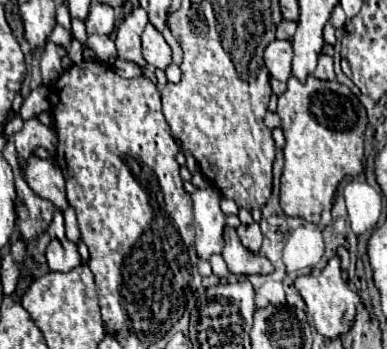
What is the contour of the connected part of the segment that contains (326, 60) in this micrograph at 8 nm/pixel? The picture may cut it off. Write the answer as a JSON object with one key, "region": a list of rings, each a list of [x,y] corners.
{"region":[[[322,54],[320,60],[318,60],[318,66],[314,70],[314,76],[320,78],[320,80],[336,80],[336,74],[334,74],[334,64],[332,64],[332,58]]]}

